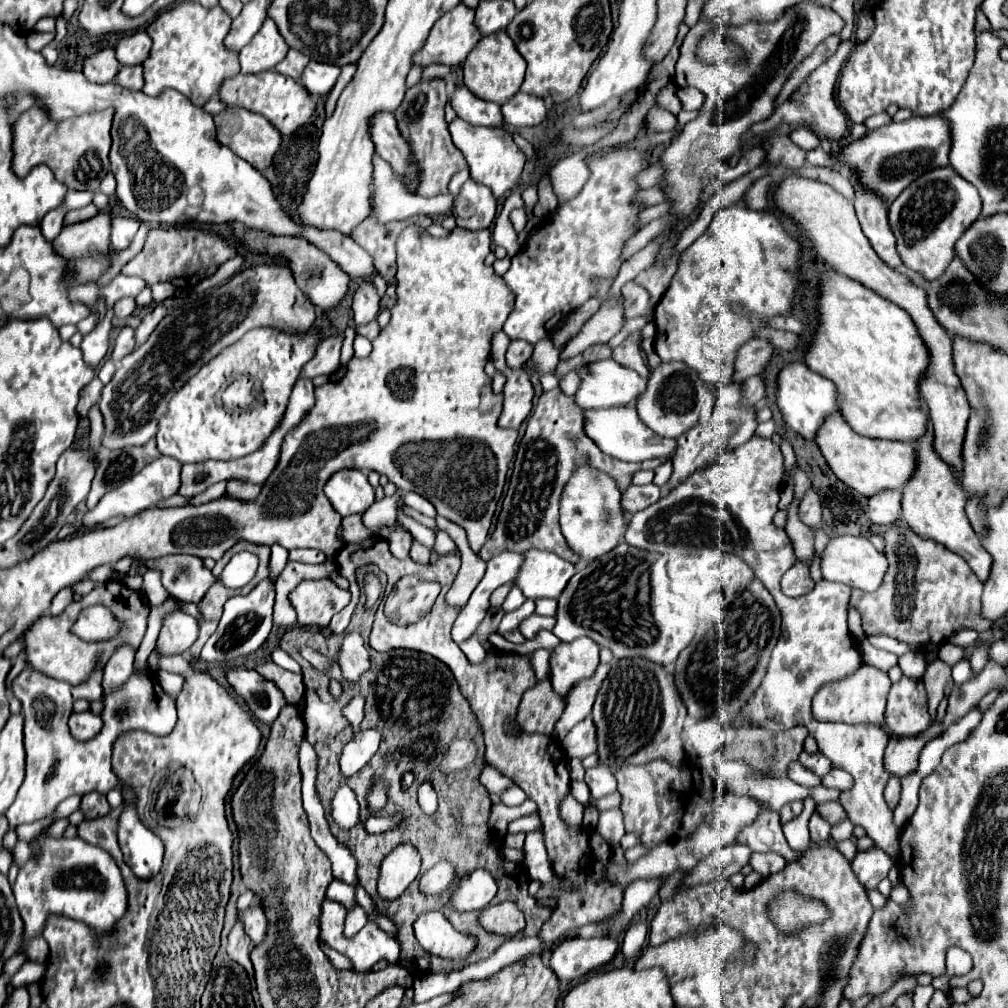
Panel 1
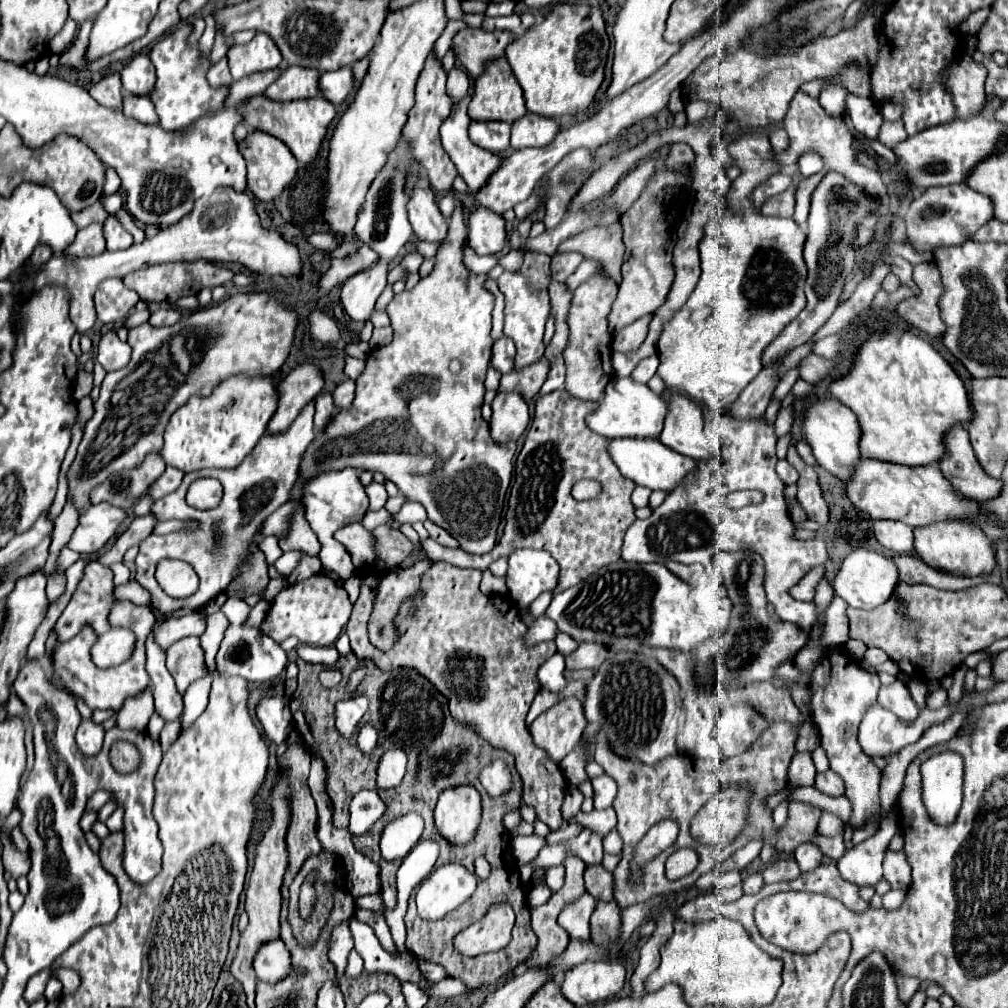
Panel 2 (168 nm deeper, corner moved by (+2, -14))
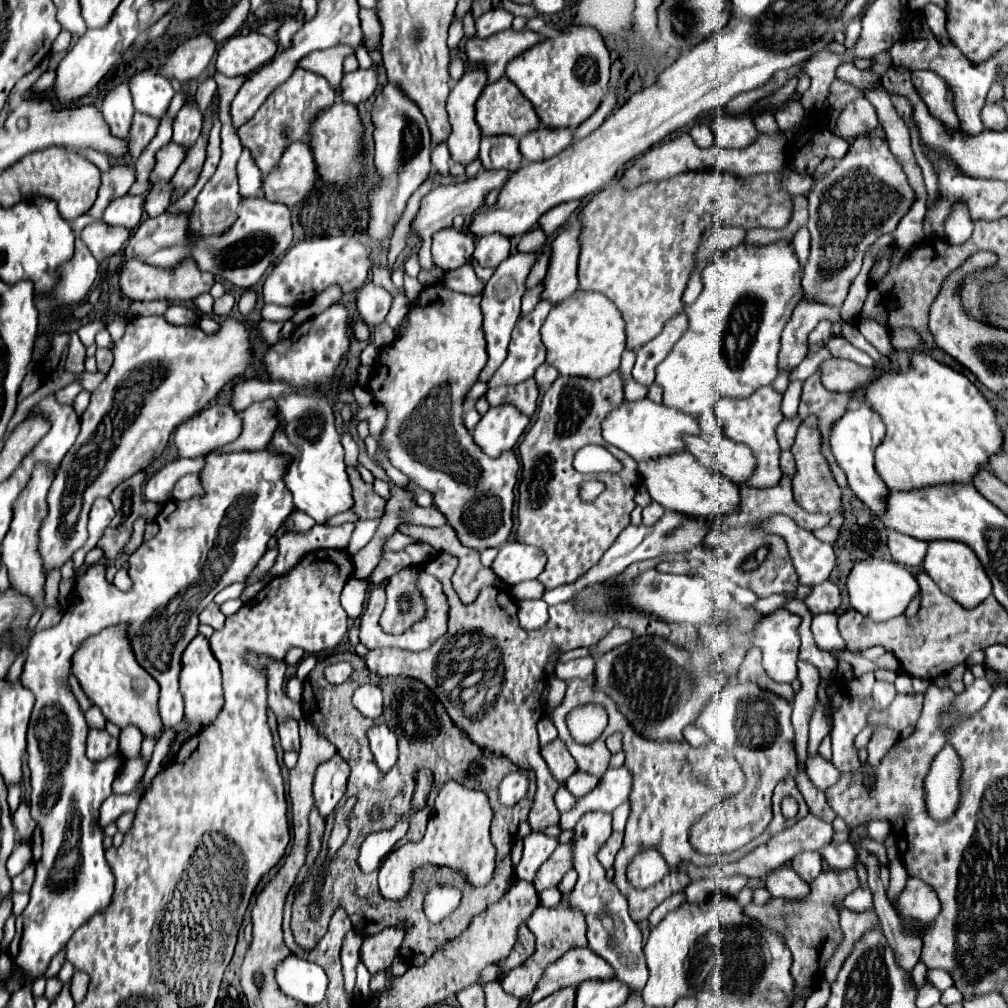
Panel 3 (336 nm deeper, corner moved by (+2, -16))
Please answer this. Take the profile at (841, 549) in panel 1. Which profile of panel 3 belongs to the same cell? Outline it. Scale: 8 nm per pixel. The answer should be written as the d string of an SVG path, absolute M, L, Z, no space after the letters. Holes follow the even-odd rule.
M865 560L857 562L847 578L847 590L849 590L849 600L851 606L861 612L863 616L871 620L889 620L895 616L905 614L909 602L919 594L919 584L915 574L897 564L897 562L887 562L887 560Z

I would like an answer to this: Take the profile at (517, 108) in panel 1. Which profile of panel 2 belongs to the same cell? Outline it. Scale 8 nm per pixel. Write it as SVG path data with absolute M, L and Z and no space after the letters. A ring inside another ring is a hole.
M527 112L511 124L511 148L521 150L527 146L545 146L553 140L553 134L557 134L557 130L559 126L553 118Z

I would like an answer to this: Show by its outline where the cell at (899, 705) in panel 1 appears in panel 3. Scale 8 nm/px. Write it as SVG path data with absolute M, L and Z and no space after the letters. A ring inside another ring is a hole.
M877 680L875 686L873 686L873 694L871 696L873 696L873 708L875 710L885 710L893 702L893 698L897 696L897 692L895 692L893 684Z

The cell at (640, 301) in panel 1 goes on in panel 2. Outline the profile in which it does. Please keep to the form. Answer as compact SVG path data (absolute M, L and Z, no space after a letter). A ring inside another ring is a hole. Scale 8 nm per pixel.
M611 224L607 228L593 228L589 232L583 232L571 240L565 240L557 252L581 252L585 258L595 258L601 260L615 278L615 282L621 284L621 262L623 262L623 252L625 246L621 242L621 224Z

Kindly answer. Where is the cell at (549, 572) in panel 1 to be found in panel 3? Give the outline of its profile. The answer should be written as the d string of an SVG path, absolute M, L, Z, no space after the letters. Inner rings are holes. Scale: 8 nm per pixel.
M517 540L503 544L491 564L491 570L509 586L537 578L541 568L545 568L545 554L539 548Z

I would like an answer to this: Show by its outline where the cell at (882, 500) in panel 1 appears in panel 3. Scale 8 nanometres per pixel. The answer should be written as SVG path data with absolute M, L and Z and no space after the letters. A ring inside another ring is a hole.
M891 530L889 532L889 552L893 556L893 560L897 564L903 564L903 566L909 566L909 568L915 568L923 562L925 554L927 554L927 544L921 542L921 540L913 540L911 536L905 536L901 532L895 532Z

